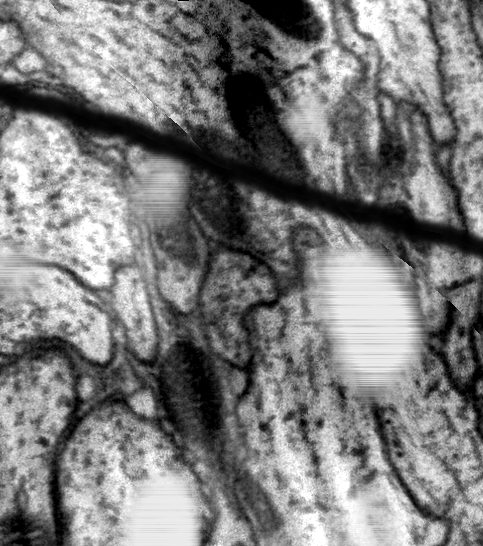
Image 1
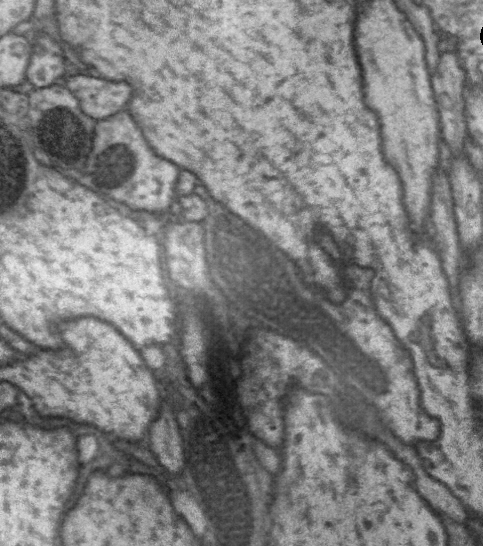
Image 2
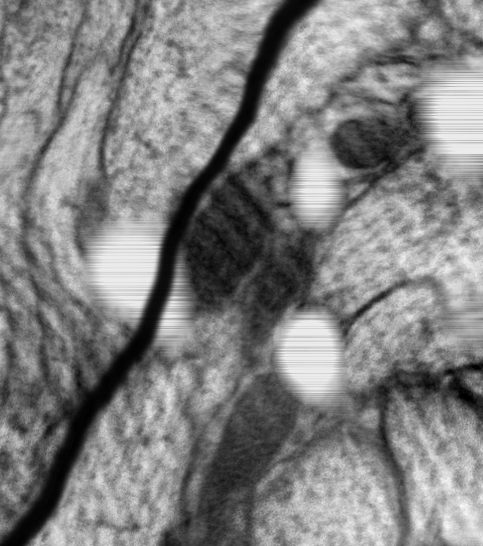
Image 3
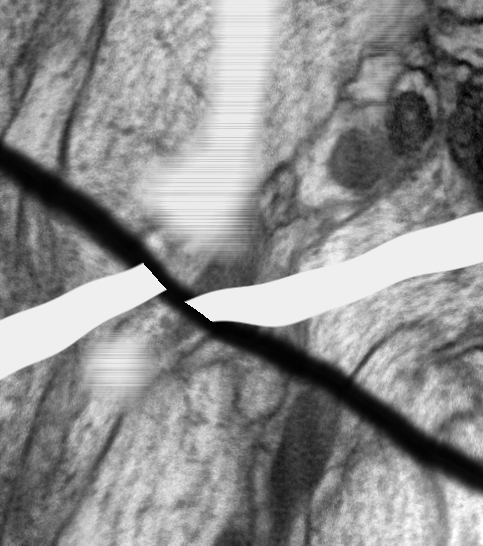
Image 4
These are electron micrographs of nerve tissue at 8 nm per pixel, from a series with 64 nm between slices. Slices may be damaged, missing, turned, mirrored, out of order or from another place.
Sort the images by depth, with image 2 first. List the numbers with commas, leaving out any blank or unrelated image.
2, 4, 3, 1

